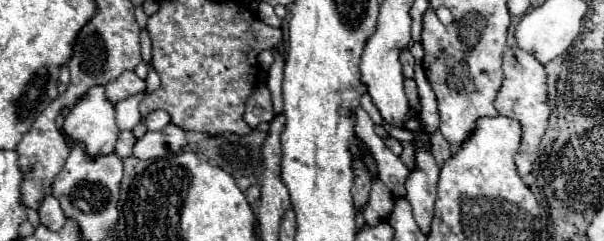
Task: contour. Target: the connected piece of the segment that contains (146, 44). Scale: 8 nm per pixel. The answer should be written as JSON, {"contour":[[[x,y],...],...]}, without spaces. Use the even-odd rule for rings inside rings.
{"contour":[[[141,29],[141,57],[143,61],[149,65],[151,63],[151,37],[147,33],[147,29]]]}

